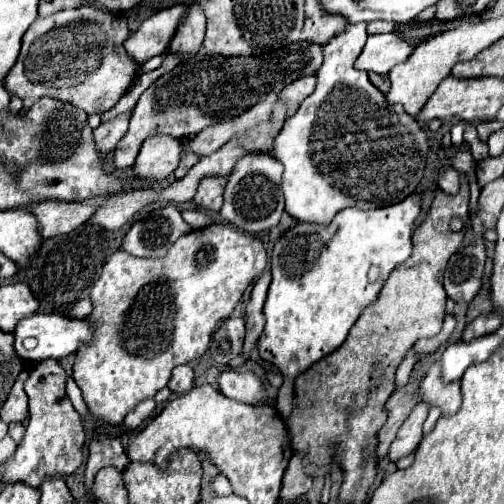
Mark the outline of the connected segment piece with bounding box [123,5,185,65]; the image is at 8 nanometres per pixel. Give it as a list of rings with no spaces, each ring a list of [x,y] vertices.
[[[173,5],[167,9],[161,9],[153,13],[149,19],[145,19],[137,31],[133,31],[123,47],[127,55],[137,63],[143,65],[155,55],[161,55],[161,51],[169,45],[181,17],[185,13],[183,5]]]

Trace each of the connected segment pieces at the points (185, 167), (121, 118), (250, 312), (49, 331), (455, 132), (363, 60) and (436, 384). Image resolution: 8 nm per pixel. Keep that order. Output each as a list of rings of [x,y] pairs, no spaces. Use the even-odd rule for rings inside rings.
[[[183,143],[183,153],[181,153],[181,163],[179,163],[179,167],[175,169],[175,177],[177,179],[181,179],[193,165],[195,165],[195,161],[199,161],[199,157],[191,157],[191,153],[187,153],[187,143]]]
[[[125,111],[121,115],[117,115],[111,121],[101,123],[93,133],[95,133],[95,143],[99,145],[99,149],[103,149],[105,153],[113,151],[115,145],[121,141],[123,133],[127,133],[129,129],[129,119],[131,119],[131,111]]]
[[[267,269],[255,283],[251,299],[247,303],[247,337],[245,337],[245,345],[243,345],[243,355],[249,357],[251,347],[257,343],[263,325],[265,325],[265,317],[263,317],[263,305],[267,299],[267,289],[271,285],[271,271]]]
[[[35,313],[31,317],[25,317],[17,323],[15,331],[13,331],[13,349],[15,353],[21,357],[21,359],[29,359],[29,361],[43,361],[43,359],[61,359],[61,357],[67,357],[69,353],[75,353],[77,351],[77,345],[81,341],[89,341],[91,339],[91,329],[87,325],[85,319],[67,319],[63,315],[57,315],[57,313]],[[27,337],[33,337],[37,339],[37,347],[27,351],[23,347],[23,339]]]
[[[461,121],[457,123],[457,125],[453,125],[453,129],[451,129],[451,143],[453,143],[455,147],[461,145],[461,143],[463,143],[463,133],[466,125],[477,126],[481,122],[483,121]]]
[[[395,31],[391,33],[379,33],[379,35],[369,35],[359,59],[355,61],[357,69],[363,71],[373,71],[373,73],[389,73],[391,67],[397,63],[403,63],[411,57],[413,45],[401,39]]]
[[[439,363],[429,367],[429,371],[425,373],[425,379],[419,385],[419,391],[423,395],[421,401],[427,403],[429,407],[439,407],[443,417],[451,417],[461,405],[459,381],[445,385],[439,377]]]

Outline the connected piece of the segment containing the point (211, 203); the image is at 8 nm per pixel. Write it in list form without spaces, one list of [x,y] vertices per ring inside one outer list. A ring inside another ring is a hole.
[[[207,177],[207,179],[203,179],[199,183],[195,197],[193,197],[195,205],[209,211],[209,213],[217,213],[221,209],[225,183],[227,183],[227,177]]]

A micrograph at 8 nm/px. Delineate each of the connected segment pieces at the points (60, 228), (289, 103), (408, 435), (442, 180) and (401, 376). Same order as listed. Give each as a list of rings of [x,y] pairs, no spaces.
[[[41,201],[39,205],[31,207],[31,213],[37,219],[41,237],[49,239],[79,227],[91,215],[91,205],[89,201],[81,201],[81,203]]]
[[[303,77],[299,81],[293,81],[281,91],[279,99],[287,107],[285,119],[289,119],[299,109],[299,105],[313,93],[313,89],[315,89],[315,77]]]
[[[417,403],[411,409],[409,417],[403,421],[403,425],[397,431],[395,441],[391,443],[391,451],[389,451],[389,461],[391,463],[397,463],[399,459],[411,455],[417,449],[419,441],[423,439],[421,425],[423,425],[427,413],[429,413],[429,407],[427,405],[421,405],[421,403]]]
[[[453,167],[440,169],[438,173],[438,186],[450,195],[455,195],[460,187],[460,173]]]
[[[411,348],[396,371],[395,390],[405,386],[408,383],[409,375],[411,374],[416,362],[417,358],[415,351]]]

